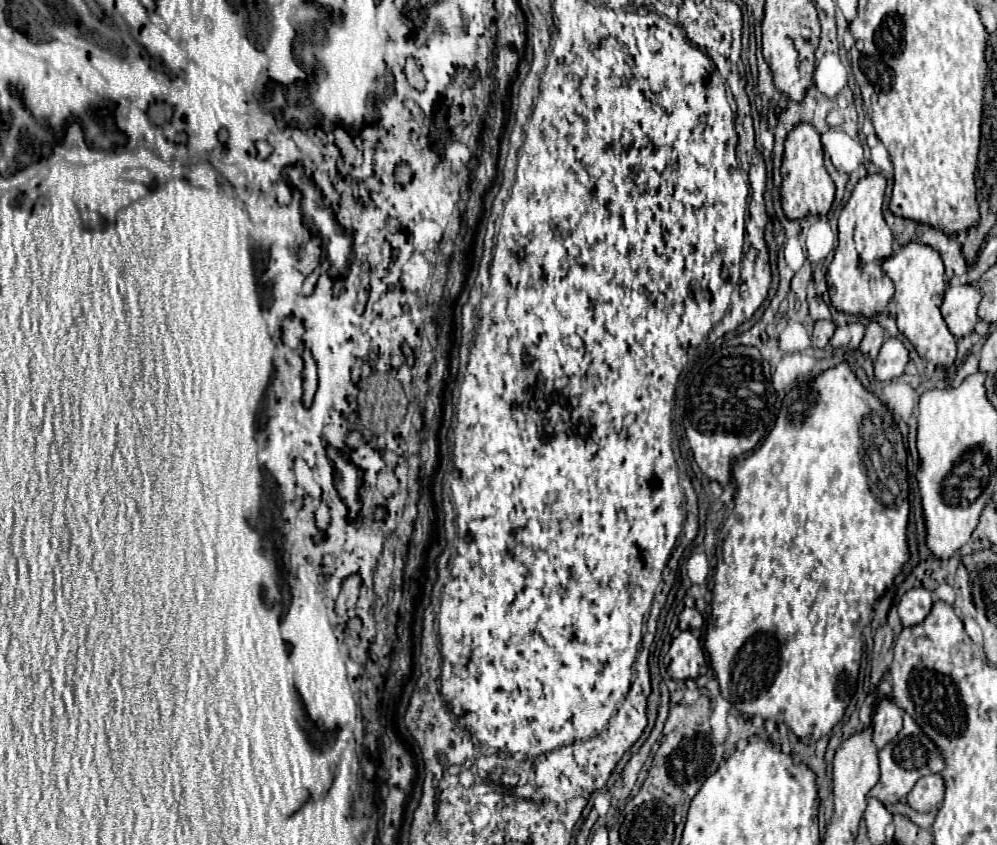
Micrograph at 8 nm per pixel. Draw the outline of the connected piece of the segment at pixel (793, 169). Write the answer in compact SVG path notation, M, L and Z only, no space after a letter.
M801 122L789 132L789 136L785 140L781 178L783 178L783 182L781 182L781 204L783 204L785 216L789 220L797 220L797 218L803 218L807 214L827 214L827 210L833 204L835 182L831 180L831 176L825 168L821 136L813 124Z

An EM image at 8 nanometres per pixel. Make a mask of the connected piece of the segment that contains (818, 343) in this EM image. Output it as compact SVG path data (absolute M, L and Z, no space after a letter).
M817 320L815 322L815 330L813 330L813 336L811 336L811 342L813 342L813 348L825 348L835 332L835 324L831 320Z

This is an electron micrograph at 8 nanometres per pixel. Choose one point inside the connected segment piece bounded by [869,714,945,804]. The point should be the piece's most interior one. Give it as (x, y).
(910, 755)

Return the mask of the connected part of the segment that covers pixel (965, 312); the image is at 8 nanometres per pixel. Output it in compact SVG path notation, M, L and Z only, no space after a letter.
M959 284L951 286L947 292L947 298L943 298L941 314L951 330L953 336L961 338L967 336L975 330L979 318L979 302L981 302L981 292L973 284Z

